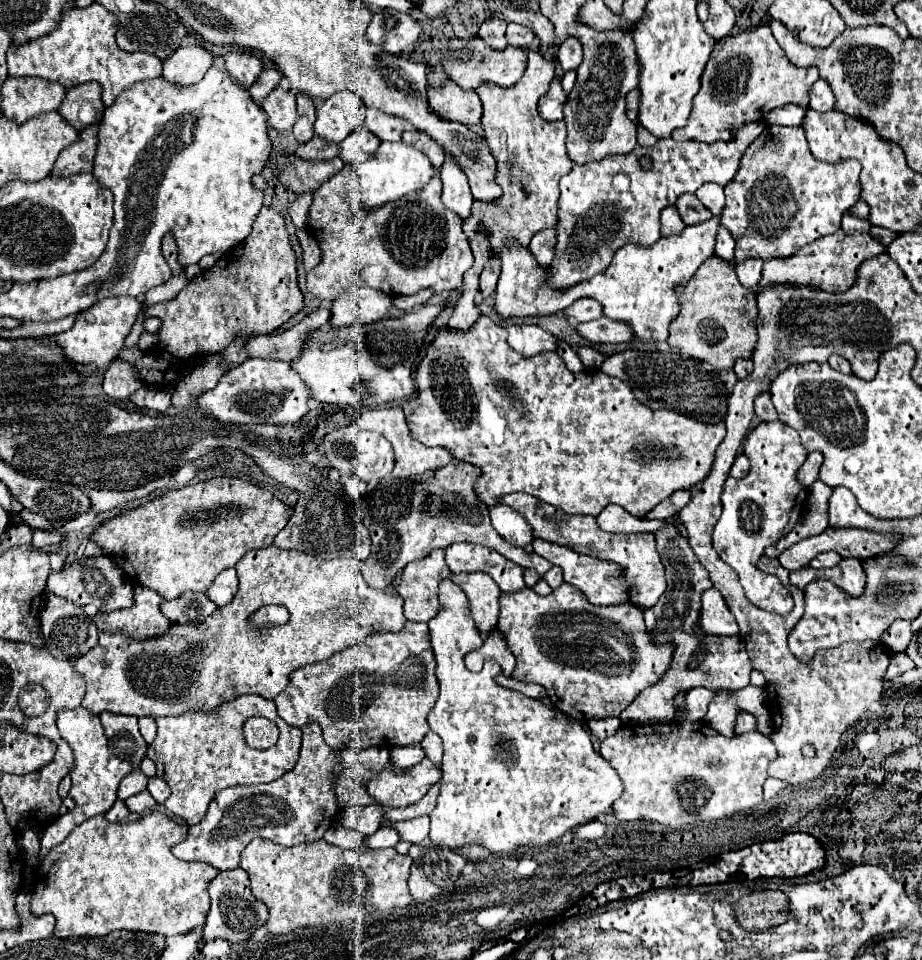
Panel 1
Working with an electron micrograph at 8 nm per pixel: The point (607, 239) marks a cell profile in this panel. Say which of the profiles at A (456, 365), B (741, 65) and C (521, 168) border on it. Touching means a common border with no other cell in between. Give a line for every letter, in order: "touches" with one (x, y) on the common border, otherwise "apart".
A: apart
B: touches (716, 141)
C: touches (559, 193)

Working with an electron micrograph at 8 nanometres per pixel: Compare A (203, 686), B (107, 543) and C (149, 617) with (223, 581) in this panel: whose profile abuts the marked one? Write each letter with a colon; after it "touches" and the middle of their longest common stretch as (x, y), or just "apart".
A: touches (235, 592)
B: touches (217, 576)
C: apart

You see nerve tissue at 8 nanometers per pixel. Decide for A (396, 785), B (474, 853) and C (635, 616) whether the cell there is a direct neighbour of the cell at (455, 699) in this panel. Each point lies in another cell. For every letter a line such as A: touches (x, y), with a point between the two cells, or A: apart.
A: touches (442, 774)
B: touches (478, 846)
C: touches (563, 712)

